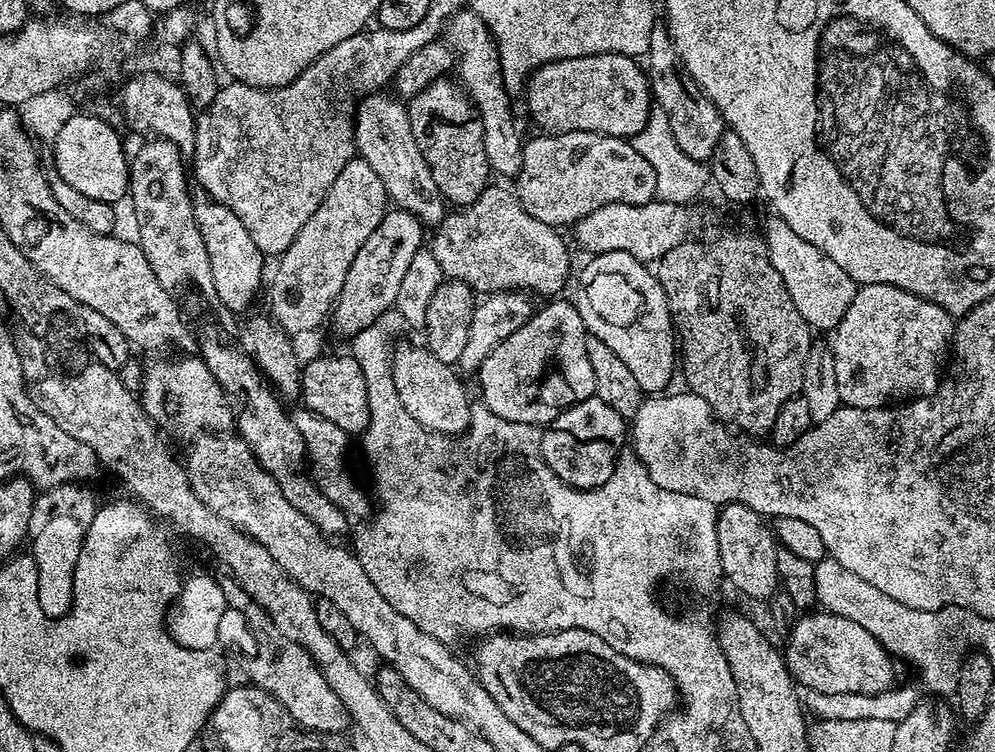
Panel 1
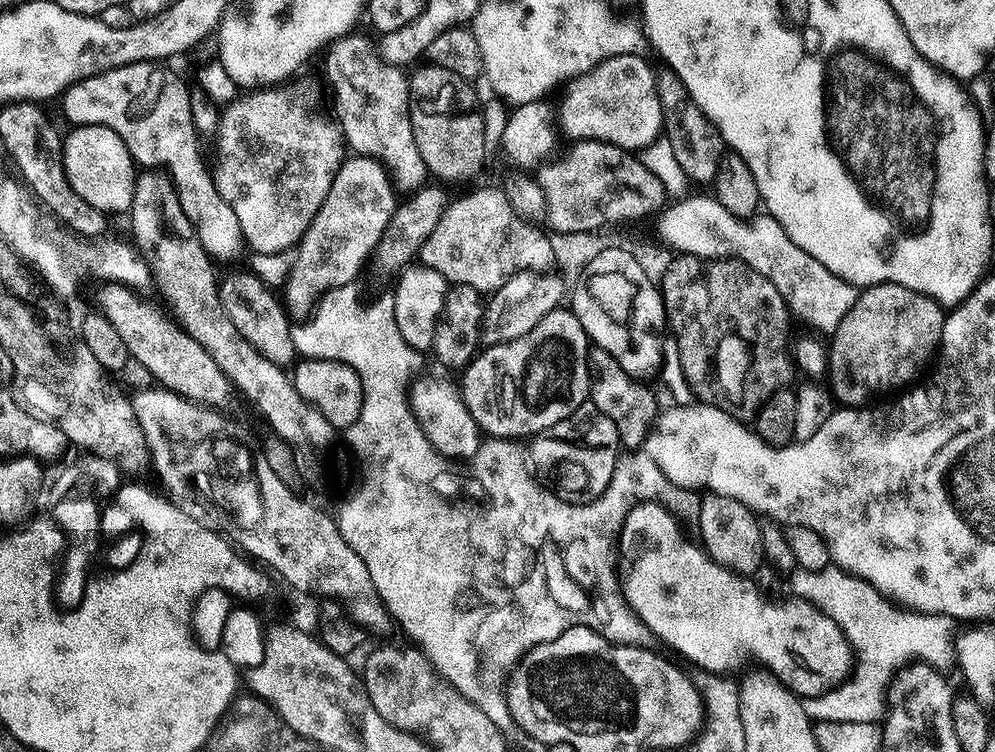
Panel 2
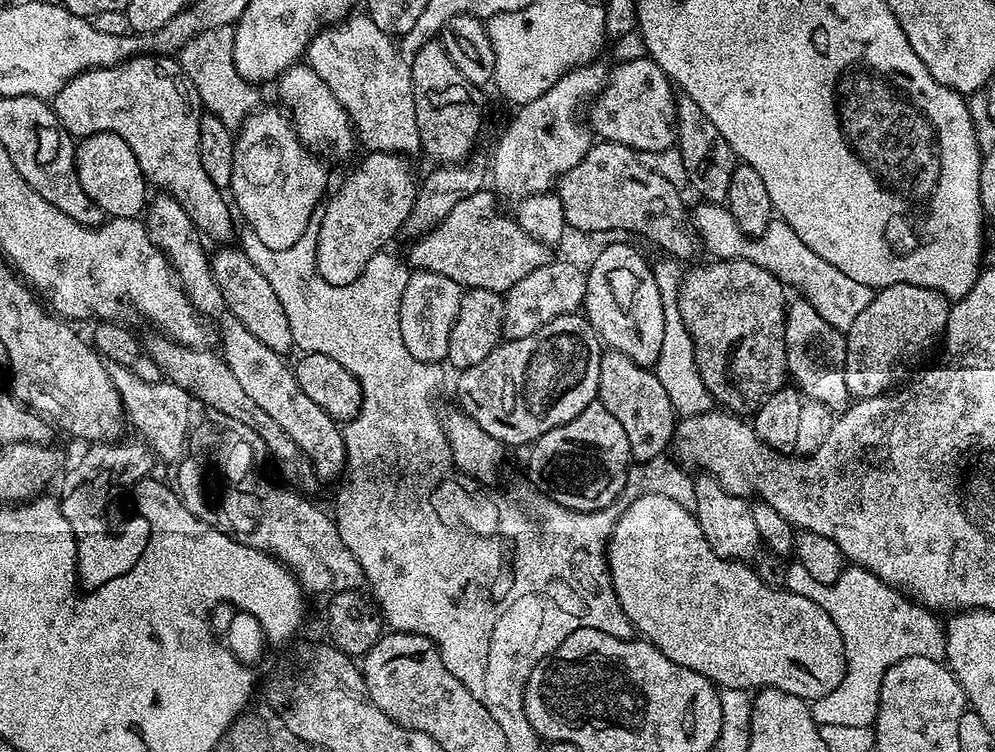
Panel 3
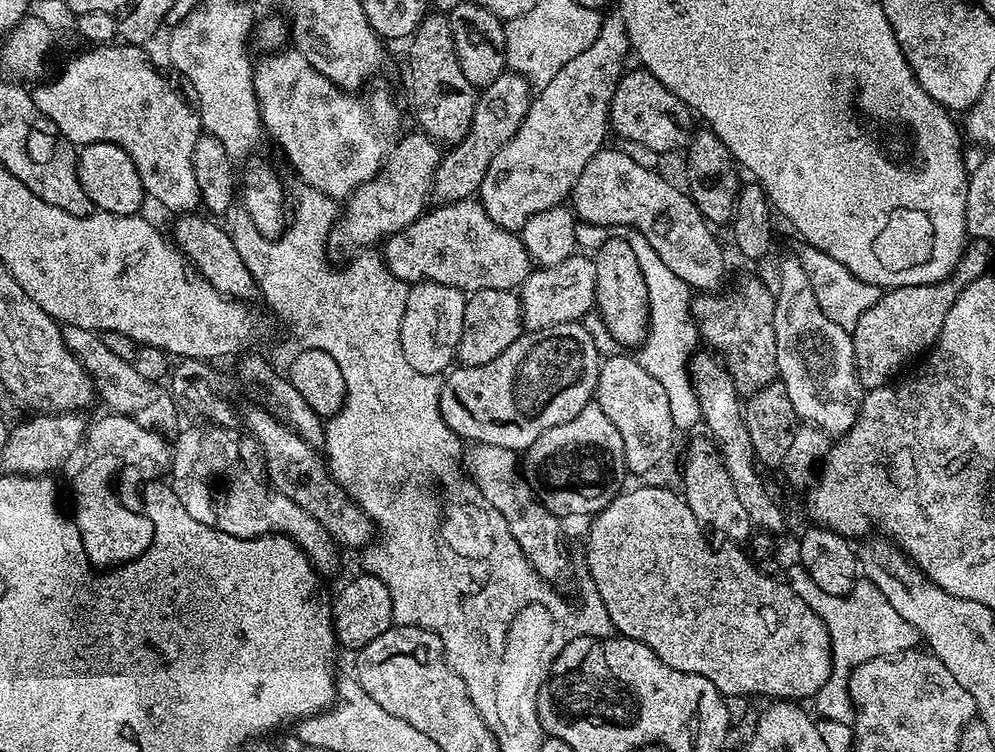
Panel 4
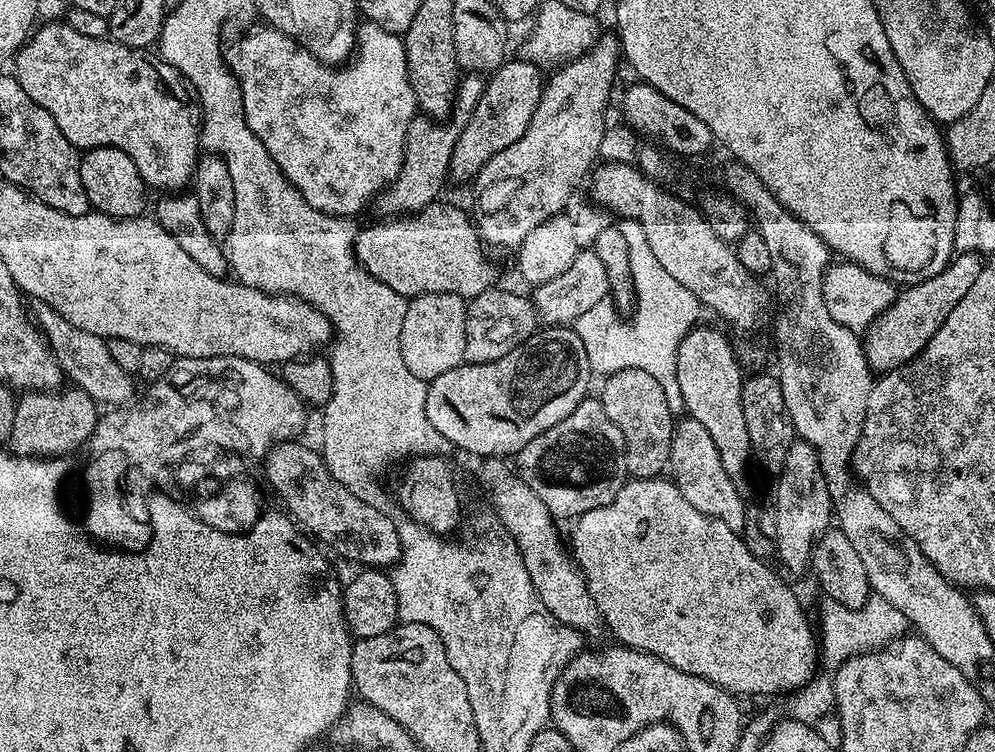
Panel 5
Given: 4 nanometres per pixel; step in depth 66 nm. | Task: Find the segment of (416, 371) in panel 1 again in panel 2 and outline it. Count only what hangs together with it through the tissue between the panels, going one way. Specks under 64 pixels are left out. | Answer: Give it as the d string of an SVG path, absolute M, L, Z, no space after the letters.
M418 376L411 381L407 398L424 437L443 457L461 458L463 454L472 452L474 447L482 443L482 429L470 414L457 381L455 384L444 376Z

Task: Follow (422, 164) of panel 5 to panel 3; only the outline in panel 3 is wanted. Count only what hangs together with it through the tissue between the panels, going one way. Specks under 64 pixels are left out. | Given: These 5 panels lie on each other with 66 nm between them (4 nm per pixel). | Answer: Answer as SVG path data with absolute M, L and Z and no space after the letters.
M368 152L365 157L341 182L340 189L327 197L318 216L320 229L314 232L314 272L328 284L349 284L357 280L366 262L370 262L370 258L385 247L384 243L403 227L416 204L418 184L415 179L412 181L401 155Z

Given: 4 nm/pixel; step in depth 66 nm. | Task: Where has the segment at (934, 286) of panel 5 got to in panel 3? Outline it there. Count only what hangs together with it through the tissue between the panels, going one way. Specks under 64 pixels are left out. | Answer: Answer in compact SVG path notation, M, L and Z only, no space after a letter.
M890 284L879 289L843 337L842 371L849 397L869 400L893 391L935 344L937 347L947 329L949 311L949 297L933 288Z

